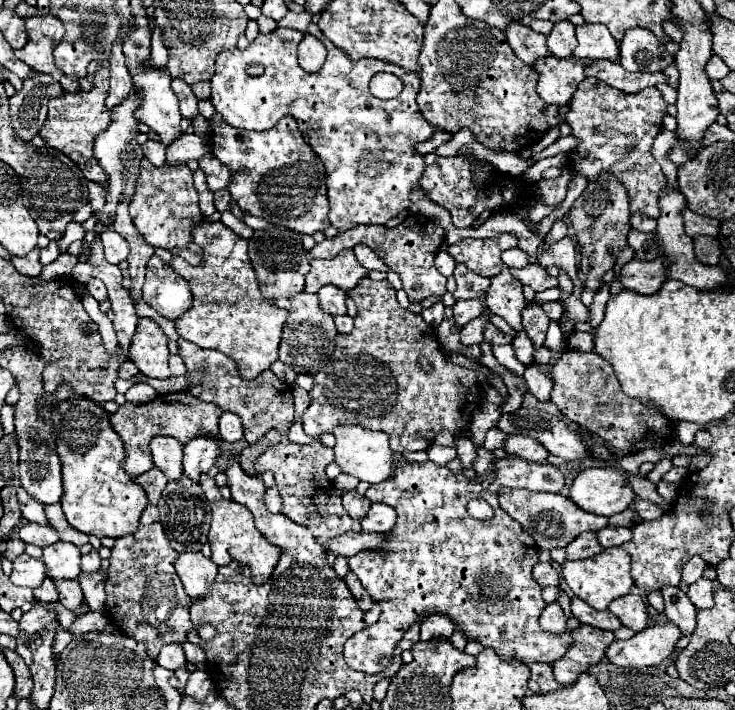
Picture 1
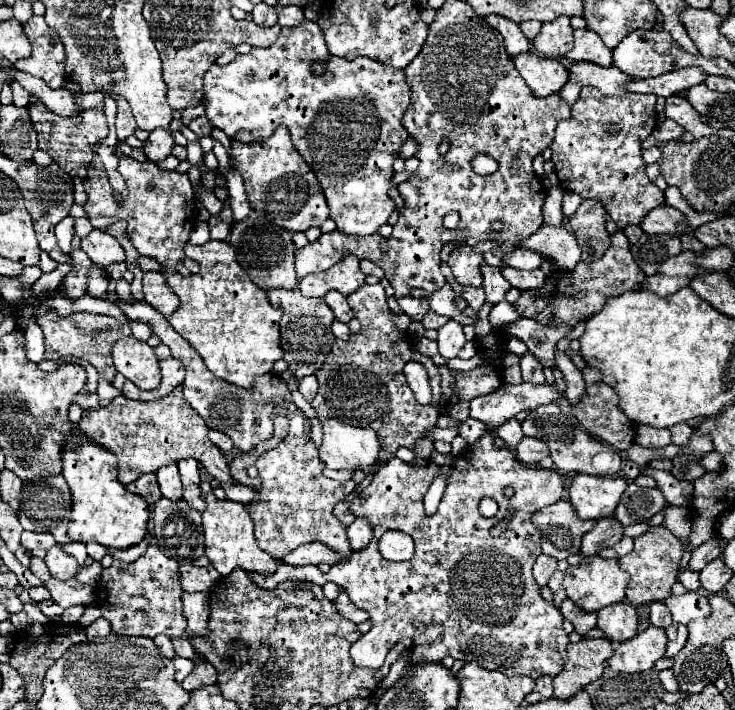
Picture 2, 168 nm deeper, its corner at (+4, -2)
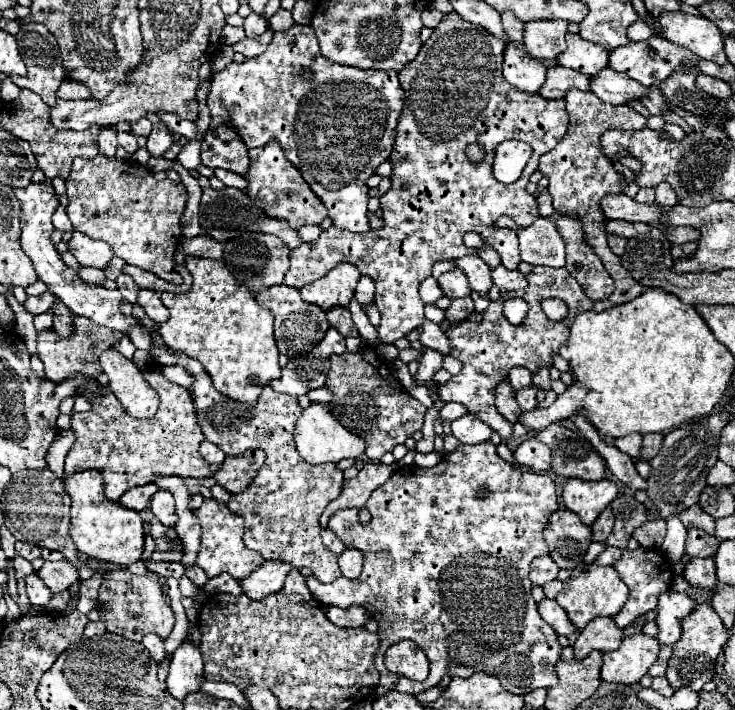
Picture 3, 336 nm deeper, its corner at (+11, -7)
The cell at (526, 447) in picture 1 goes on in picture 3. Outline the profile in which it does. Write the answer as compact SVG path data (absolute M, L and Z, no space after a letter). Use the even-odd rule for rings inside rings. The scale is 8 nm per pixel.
M532 438L516 448L514 460L534 472L548 472L552 466L552 450L540 440Z

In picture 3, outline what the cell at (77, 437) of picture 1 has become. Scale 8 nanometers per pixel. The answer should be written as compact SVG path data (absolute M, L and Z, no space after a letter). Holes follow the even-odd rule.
M96 470L78 472L64 478L66 492L72 498L72 524L70 536L80 552L90 558L118 564L122 568L140 560L144 550L144 524L138 512L120 506L118 502L110 502L104 496L102 474Z

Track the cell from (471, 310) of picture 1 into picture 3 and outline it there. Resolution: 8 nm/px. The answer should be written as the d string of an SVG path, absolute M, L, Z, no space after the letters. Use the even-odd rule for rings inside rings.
M430 348L424 350L424 356L422 356L416 376L414 376L414 384L426 386L432 380L432 376L442 368L442 358L444 358L444 354L440 354L438 350L430 350Z

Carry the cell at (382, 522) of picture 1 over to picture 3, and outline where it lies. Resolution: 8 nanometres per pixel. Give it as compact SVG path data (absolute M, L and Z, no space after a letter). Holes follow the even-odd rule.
M346 548L340 556L338 556L338 564L340 564L340 570L342 570L342 576L346 578L356 578L360 576L362 572L362 562L364 562L364 556L354 550L354 548Z

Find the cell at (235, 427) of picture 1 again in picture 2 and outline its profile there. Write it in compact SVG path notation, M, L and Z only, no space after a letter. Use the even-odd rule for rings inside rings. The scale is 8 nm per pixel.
M211 429L211 431L209 431L209 439L211 439L223 453L227 453L227 451L233 449L233 441L231 441L231 437L223 435L223 433L217 431L217 429Z

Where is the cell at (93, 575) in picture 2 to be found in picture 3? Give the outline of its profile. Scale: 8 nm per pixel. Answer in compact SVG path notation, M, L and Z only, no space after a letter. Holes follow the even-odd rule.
M38 574L26 576L26 590L32 606L46 606L50 602L52 592L44 586L44 582L38 578Z

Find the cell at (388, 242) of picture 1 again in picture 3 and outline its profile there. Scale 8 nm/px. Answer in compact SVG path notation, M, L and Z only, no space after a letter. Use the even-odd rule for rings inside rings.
M456 12L446 14L416 60L400 72L404 110L390 156L392 186L380 196L384 228L352 234L330 226L320 232L318 240L304 242L290 252L286 286L302 288L316 282L342 262L354 264L374 280L374 304L382 316L376 328L376 345L393 344L424 322L424 302L418 296L418 286L430 276L436 262L478 254L476 248L464 246L466 232L480 234L482 242L500 254L508 270L516 270L520 264L518 234L496 228L494 222L500 216L510 216L520 228L528 228L538 218L536 198L526 192L526 184L530 174L538 170L540 156L566 136L568 114L564 100L544 100L520 92L504 80L500 72L504 46L504 40L462 20ZM510 138L528 142L534 154L516 182L500 184L492 176L494 150ZM468 144L480 144L486 150L484 162L472 164L466 158L464 148Z

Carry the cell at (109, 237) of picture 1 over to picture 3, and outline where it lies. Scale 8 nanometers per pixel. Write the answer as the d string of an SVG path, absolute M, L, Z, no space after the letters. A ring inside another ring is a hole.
M82 232L72 234L72 238L68 242L68 250L74 254L74 258L78 260L80 266L92 266L92 268L100 268L100 270L114 256L114 252L110 250L110 246L106 242L94 240Z

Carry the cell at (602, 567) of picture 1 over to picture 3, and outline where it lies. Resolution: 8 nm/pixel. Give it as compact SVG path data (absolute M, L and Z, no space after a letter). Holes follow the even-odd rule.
M580 564L572 570L572 576L568 580L564 580L564 588L558 592L556 602L564 608L570 622L578 630L582 630L590 620L594 620L598 616L614 618L622 610L622 606L626 604L626 598L628 598L628 588L620 580L618 572L612 566Z

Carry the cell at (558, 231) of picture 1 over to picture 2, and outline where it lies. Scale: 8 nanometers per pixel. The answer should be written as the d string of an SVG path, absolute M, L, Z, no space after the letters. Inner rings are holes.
M549 187L545 209L543 209L543 221L551 225L563 225L563 213L561 213L561 187Z

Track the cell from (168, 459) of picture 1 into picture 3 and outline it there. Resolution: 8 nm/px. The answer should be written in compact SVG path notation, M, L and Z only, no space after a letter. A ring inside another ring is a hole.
M158 490L154 496L152 496L152 504L150 504L150 510L152 514L168 528L174 528L176 526L176 512L174 512L174 496L168 492L168 490Z

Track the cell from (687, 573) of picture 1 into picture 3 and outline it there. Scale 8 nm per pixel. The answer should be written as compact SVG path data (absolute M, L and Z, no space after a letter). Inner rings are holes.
M688 528L686 556L688 558L712 558L718 550L718 540L700 528Z

